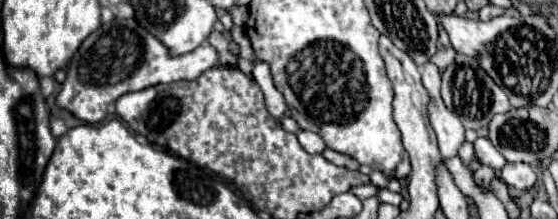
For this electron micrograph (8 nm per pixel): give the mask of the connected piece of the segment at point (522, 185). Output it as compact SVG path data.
M517 162L517 164L505 164L505 168L501 170L501 180L517 190L531 190L537 184L537 174L529 164Z

